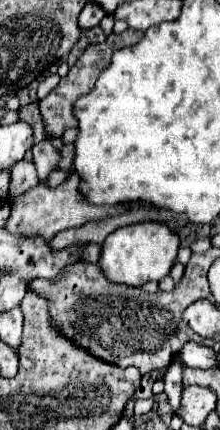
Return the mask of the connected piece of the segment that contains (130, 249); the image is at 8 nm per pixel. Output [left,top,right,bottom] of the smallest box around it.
[99,223,181,287]

